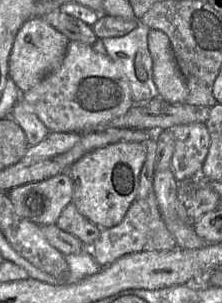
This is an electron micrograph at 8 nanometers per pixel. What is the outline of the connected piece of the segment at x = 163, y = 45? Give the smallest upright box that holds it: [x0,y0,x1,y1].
[147,29,188,104]

